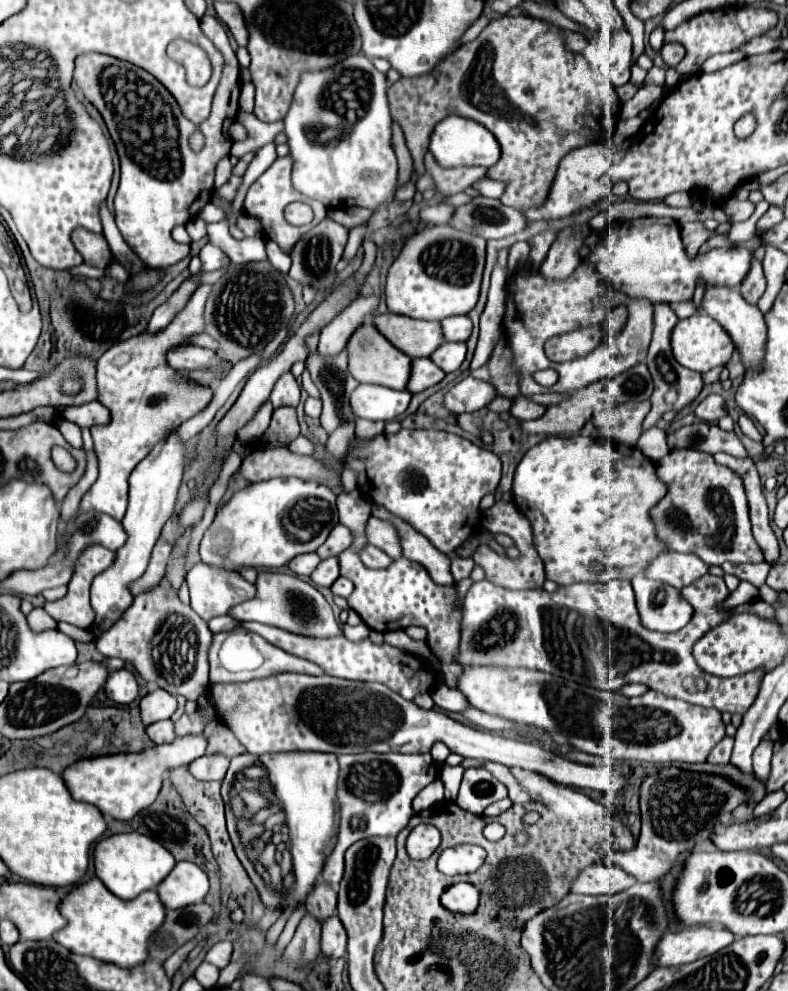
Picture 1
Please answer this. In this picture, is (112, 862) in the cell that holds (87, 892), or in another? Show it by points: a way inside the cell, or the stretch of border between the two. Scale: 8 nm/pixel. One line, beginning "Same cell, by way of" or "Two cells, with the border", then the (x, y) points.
Two cells, with the border (96, 876), (119, 899), (133, 900), (141, 895), (141, 893), (156, 890)

